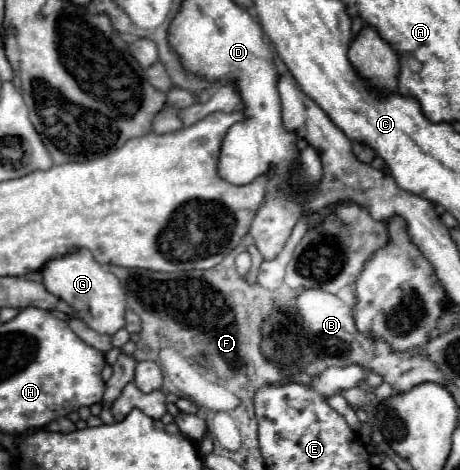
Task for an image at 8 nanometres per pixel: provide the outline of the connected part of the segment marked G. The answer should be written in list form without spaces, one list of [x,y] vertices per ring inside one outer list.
[[[78,250],[76,254],[66,254],[62,260],[50,260],[42,268],[44,286],[52,294],[74,306],[76,316],[82,318],[92,330],[100,334],[116,334],[120,328],[124,328],[126,296],[118,278],[92,258],[94,256],[88,250]]]

